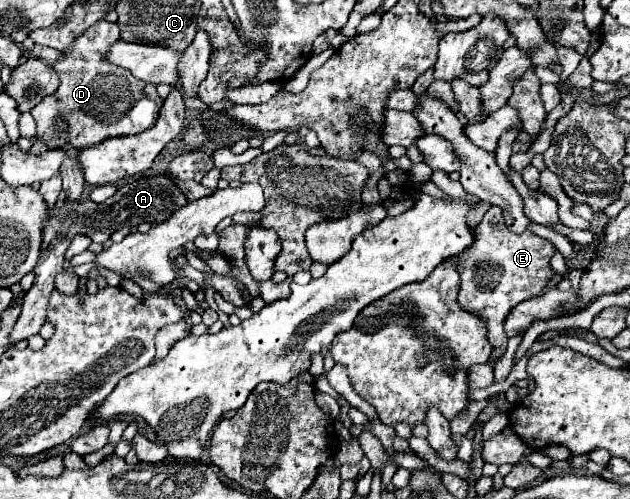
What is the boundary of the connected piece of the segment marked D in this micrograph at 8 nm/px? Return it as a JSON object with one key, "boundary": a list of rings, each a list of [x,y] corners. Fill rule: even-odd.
{"boundary":[[[99,20],[95,26],[85,30],[73,46],[69,46],[67,58],[55,62],[53,70],[59,76],[59,88],[43,98],[33,110],[31,116],[37,122],[37,138],[47,144],[49,150],[61,146],[61,140],[71,144],[99,144],[105,138],[139,134],[151,128],[157,120],[163,100],[157,96],[155,86],[143,80],[137,80],[129,70],[111,64],[107,60],[109,48],[119,42],[119,26],[107,20]],[[61,118],[67,122],[67,130],[55,130],[55,120]]]}

